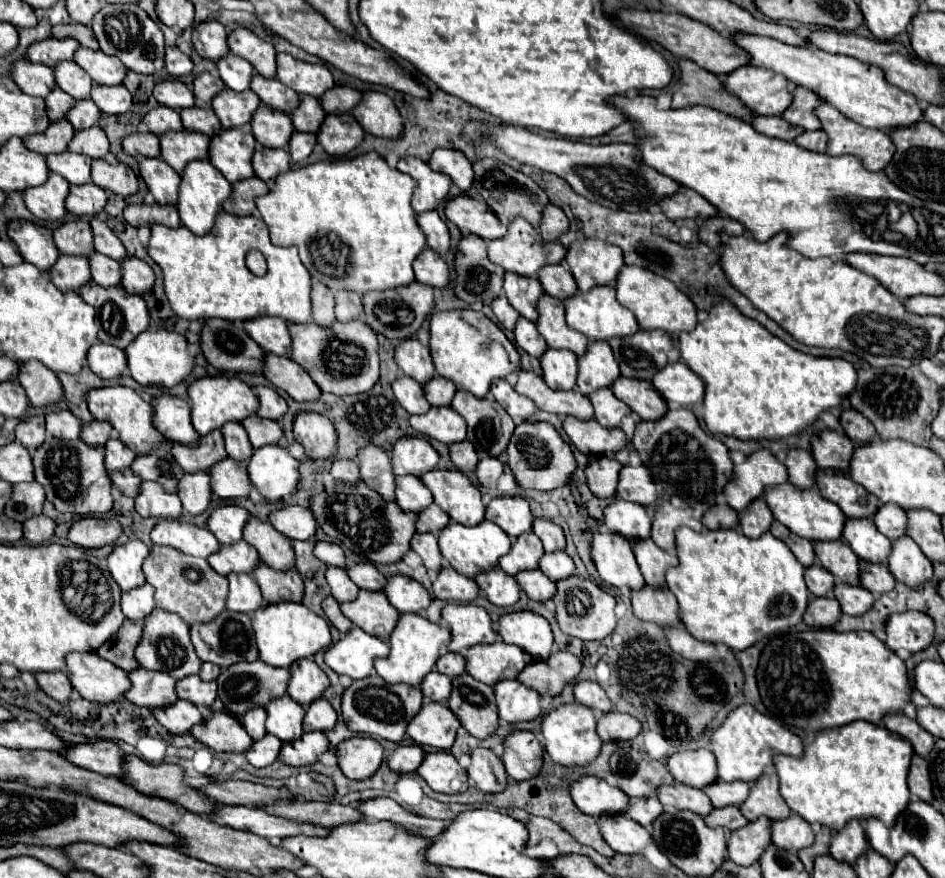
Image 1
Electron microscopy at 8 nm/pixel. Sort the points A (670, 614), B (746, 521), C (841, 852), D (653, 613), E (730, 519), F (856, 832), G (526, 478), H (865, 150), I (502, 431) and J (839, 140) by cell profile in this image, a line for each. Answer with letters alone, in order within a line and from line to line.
A D
B
C F
E
G
H J
I

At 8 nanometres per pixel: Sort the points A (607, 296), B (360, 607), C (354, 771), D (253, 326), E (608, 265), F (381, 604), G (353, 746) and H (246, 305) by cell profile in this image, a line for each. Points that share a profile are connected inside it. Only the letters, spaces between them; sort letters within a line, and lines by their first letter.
A
B F
C G
D
E
H

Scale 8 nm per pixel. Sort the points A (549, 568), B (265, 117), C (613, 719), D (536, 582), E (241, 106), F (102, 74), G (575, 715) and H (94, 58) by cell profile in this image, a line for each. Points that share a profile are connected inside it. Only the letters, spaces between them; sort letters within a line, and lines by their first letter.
A
B
C
D
E
F H
G

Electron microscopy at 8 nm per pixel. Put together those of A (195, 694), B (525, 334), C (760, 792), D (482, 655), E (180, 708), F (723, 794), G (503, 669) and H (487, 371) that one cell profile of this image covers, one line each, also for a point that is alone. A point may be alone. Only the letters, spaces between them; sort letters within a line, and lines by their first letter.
A
B
C
D G
E
F
H

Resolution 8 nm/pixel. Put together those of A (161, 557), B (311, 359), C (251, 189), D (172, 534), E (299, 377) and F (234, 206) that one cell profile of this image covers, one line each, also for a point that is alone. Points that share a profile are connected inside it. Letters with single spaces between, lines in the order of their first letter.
A
B
C F
D
E

